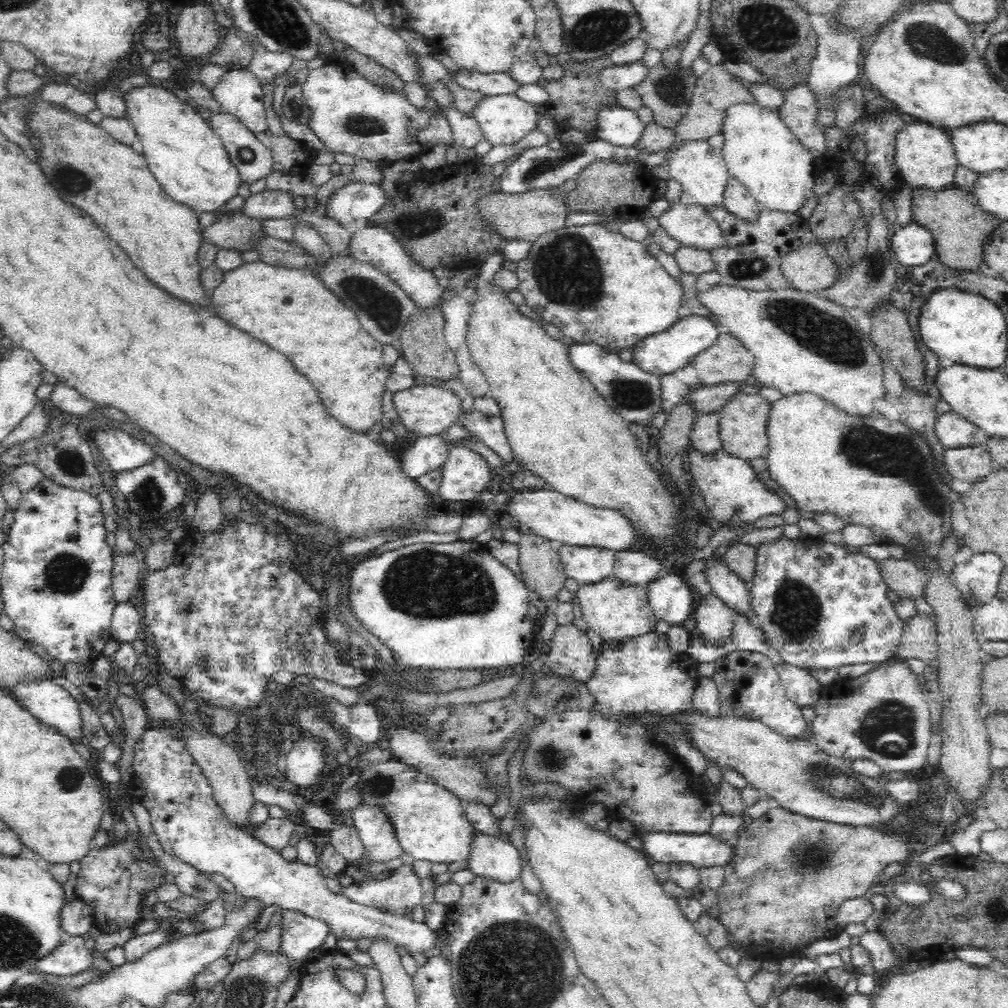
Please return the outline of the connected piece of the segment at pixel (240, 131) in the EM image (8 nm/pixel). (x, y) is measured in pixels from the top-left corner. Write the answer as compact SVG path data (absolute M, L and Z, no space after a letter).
M228 112L212 114L208 121L223 140L224 148L238 167L243 182L252 185L260 178L266 178L273 169L271 150L256 137L255 132Z

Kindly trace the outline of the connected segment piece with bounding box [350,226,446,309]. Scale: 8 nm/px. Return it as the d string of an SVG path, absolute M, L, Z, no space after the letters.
M370 226L355 231L351 236L352 254L350 256L374 264L374 266L382 269L382 271L390 274L390 277L404 289L404 292L409 296L411 304L418 309L429 309L436 304L440 304L440 298L444 294L444 282L438 280L432 271L422 268L415 263L401 247L401 244L395 239L392 234L384 230L380 226Z

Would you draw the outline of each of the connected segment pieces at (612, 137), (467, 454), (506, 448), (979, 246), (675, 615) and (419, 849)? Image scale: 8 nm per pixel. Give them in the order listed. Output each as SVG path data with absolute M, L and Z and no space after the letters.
M620 105L604 107L598 112L598 138L616 146L636 147L644 132L645 124L638 111Z
M468 444L452 446L442 468L439 500L467 501L479 496L493 477L493 470L482 455Z
M478 410L466 412L459 424L471 433L471 436L477 437L488 446L493 452L496 452L500 458L506 462L516 459L516 454L512 451L511 445L505 434L504 419L502 416L486 416Z
M951 186L940 191L913 189L911 197L912 222L927 228L934 237L935 254L948 268L960 272L976 272L984 260L984 244L998 228L1000 221L984 212L973 191Z
M668 574L646 586L650 608L659 620L666 620L669 626L681 626L695 610L693 588L681 574Z
M392 759L386 764L364 770L358 787L364 795L362 803L382 805L394 825L396 838L404 854L411 854L414 861L427 860L432 865L449 865L467 861L471 856L477 830L466 817L465 803L458 795L436 783L431 776Z

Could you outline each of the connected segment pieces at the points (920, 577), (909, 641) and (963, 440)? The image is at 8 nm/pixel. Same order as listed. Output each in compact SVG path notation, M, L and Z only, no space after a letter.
M909 559L880 561L884 580L890 590L894 590L899 598L918 600L925 598L924 592L930 582L928 571Z
M912 616L904 626L897 658L904 662L916 658L928 664L938 656L938 631L935 630L935 621L929 616Z
M953 411L939 416L934 431L947 450L985 445L989 440L989 437L981 428Z

